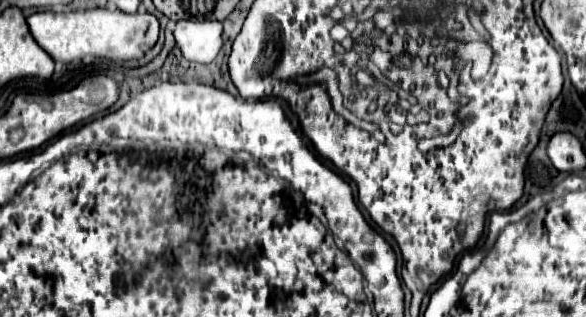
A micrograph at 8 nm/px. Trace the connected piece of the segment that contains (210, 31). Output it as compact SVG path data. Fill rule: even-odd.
M180 20L174 28L176 44L188 62L210 64L224 46L222 22L218 20Z

